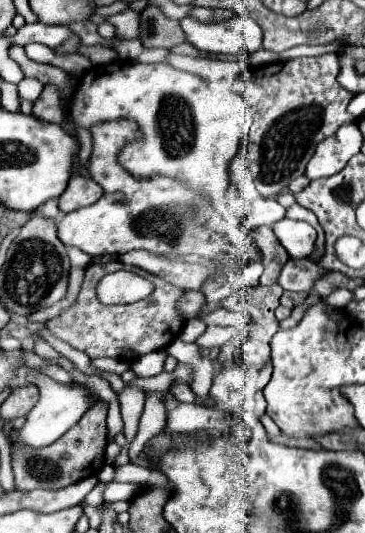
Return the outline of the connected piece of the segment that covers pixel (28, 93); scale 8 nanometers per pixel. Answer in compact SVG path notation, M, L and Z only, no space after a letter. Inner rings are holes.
M22 79L22 81L18 83L20 97L26 99L26 101L30 101L30 103L36 103L36 99L38 99L40 93L42 93L42 89L44 89L44 85L38 83L36 79Z

